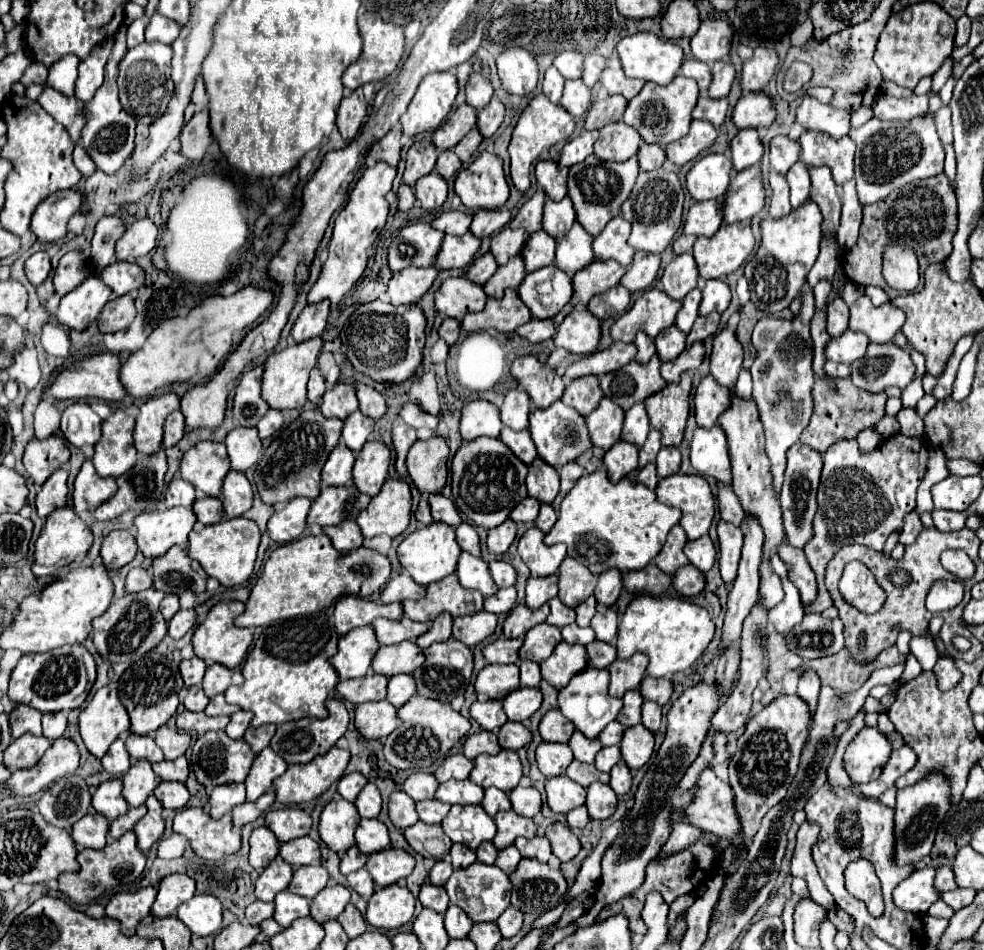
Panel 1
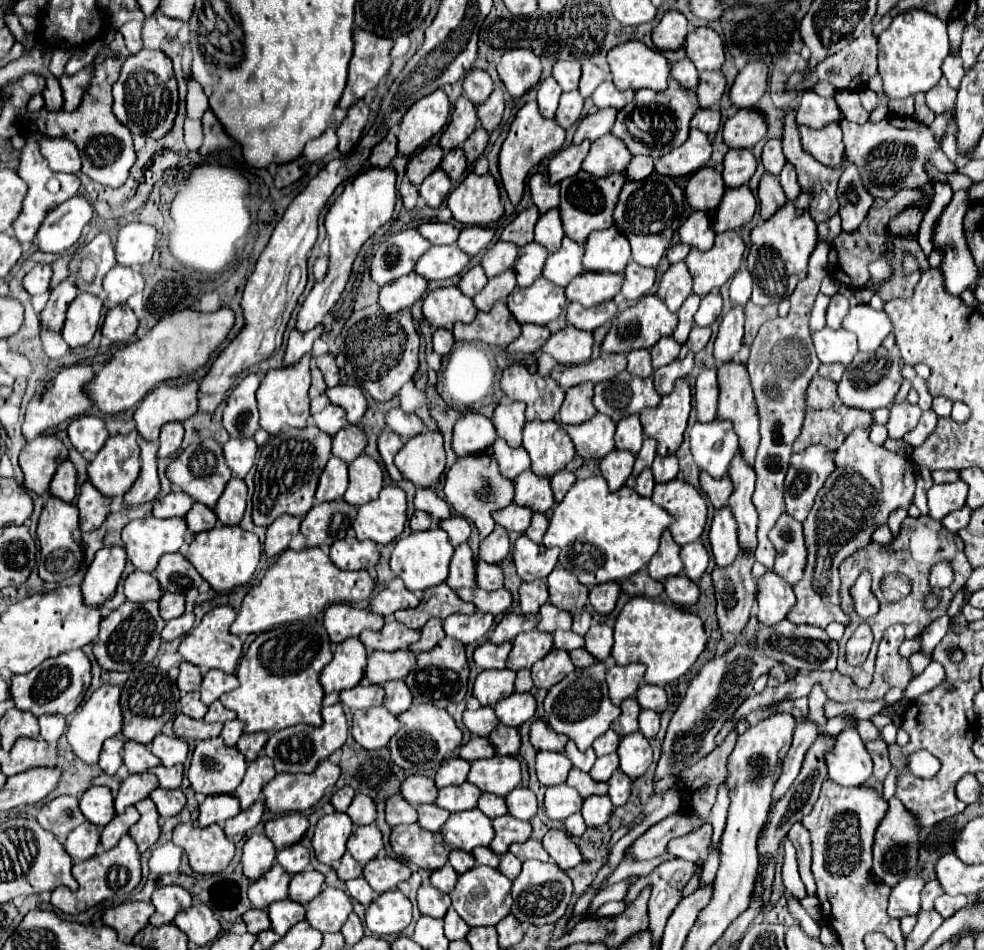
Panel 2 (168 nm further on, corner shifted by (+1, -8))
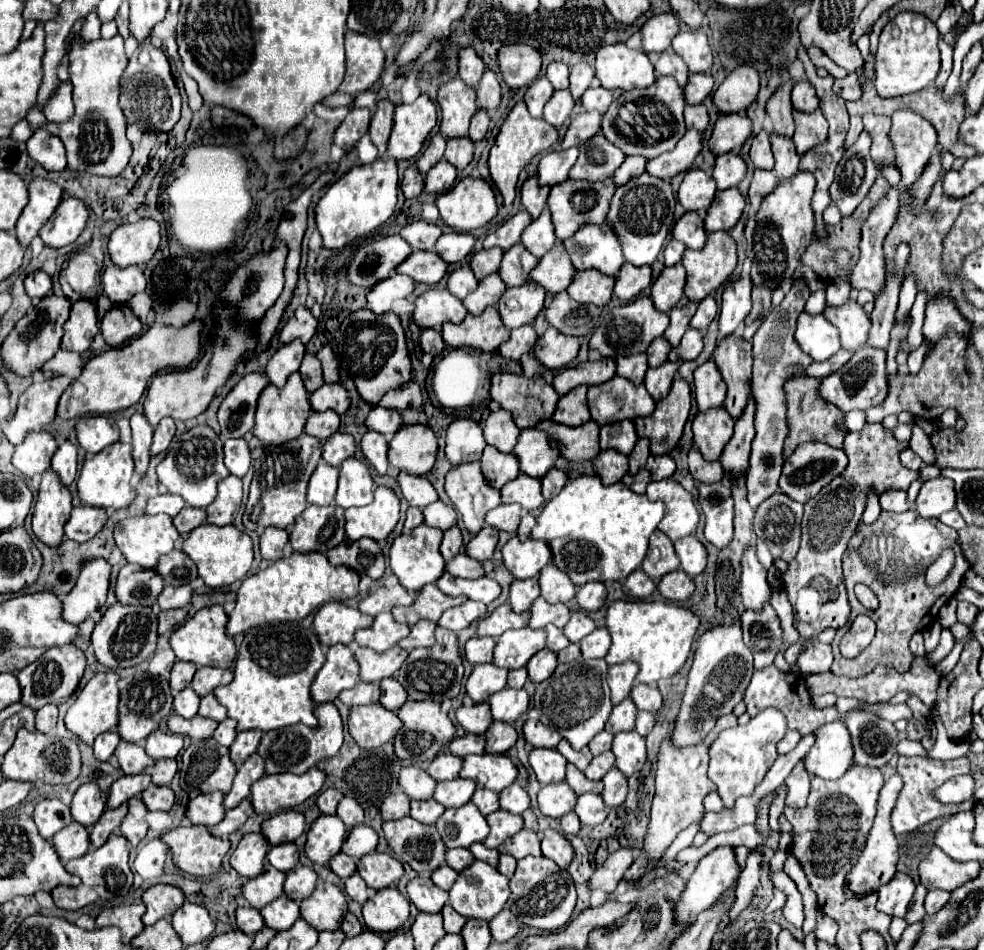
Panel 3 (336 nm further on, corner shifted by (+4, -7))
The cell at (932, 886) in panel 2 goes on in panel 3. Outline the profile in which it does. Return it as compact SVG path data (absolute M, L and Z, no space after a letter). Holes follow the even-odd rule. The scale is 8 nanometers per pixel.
M918 883L916 885L916 891L914 891L914 897L912 897L912 903L908 907L908 913L904 917L904 921L908 925L918 923L918 921L924 919L924 915L926 915L926 911L924 911L924 897L926 897L926 889L924 889L924 885Z

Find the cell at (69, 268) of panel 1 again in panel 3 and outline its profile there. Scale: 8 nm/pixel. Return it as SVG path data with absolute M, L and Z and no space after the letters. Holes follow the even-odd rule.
M48 295L40 301L36 301L28 313L14 325L14 329L8 333L8 337L4 339L2 343L2 359L4 359L4 365L26 377L26 375L32 375L34 371L42 369L46 361L50 361L54 357L54 353L60 349L60 339L62 339L62 325L66 323L68 319L68 313L70 313L70 301L60 295Z

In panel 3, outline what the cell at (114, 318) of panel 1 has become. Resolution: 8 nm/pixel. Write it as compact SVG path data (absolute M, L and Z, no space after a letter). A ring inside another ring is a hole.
M120 303L120 305L114 305L102 317L100 331L102 331L104 341L110 347L118 347L124 341L132 339L134 335L140 335L142 323L140 323L140 319L134 315L134 311L126 303Z

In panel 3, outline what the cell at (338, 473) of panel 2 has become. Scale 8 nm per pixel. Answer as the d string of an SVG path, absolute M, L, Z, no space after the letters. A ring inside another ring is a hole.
M324 461L318 463L316 471L310 477L308 493L306 493L306 501L310 505L332 505L334 503L336 473L338 473L338 469L324 465Z

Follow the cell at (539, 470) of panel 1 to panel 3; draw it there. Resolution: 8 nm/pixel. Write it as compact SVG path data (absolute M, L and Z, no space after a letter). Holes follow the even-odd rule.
M520 473L514 481L506 483L500 489L500 495L502 503L518 503L526 511L536 511L544 503L544 497L540 493L540 479L528 477L524 473Z

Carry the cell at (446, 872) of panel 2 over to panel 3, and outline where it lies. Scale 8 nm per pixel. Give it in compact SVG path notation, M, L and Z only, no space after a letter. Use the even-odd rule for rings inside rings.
M446 863L432 873L432 881L434 881L440 889L444 889L444 891L448 891L448 889L454 885L456 877L458 877L458 873L456 873L452 867L448 867Z

